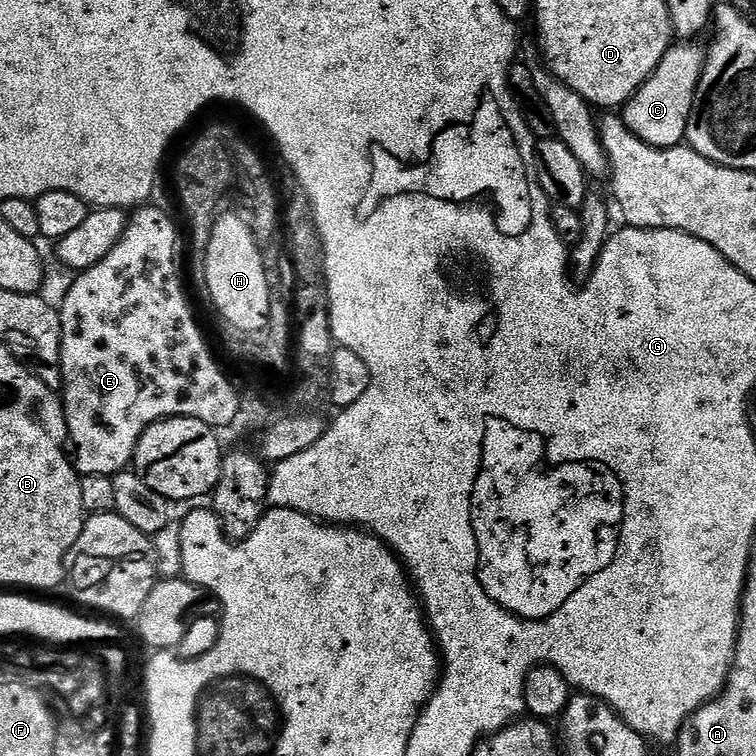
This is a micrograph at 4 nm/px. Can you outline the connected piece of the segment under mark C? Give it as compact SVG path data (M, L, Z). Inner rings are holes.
M696 42L673 43L672 47L662 58L662 62L658 62L654 74L650 74L648 81L628 99L627 104L623 105L624 125L635 136L642 138L642 142L646 142L655 148L675 148L685 143L688 135L690 114L692 113L698 82L702 78L702 70L706 59L705 49L703 47L699 48L697 44Z

